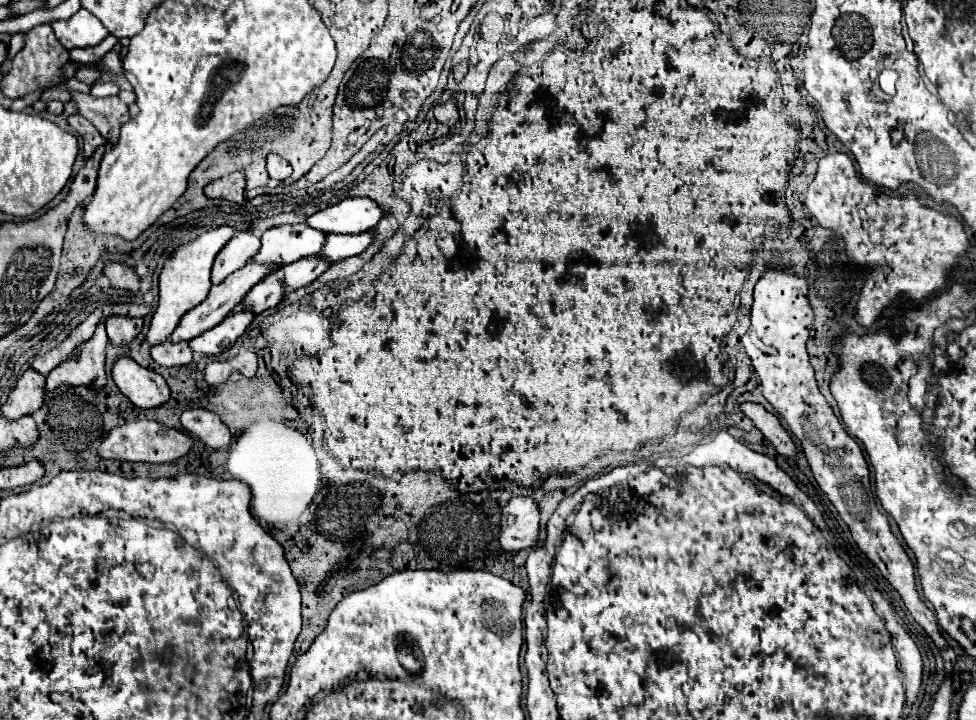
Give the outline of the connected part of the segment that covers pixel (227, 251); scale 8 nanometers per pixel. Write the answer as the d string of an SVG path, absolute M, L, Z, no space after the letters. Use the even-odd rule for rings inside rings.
M242 231L234 235L216 255L212 267L212 283L222 283L232 271L244 267L256 255L256 251L260 251L260 239L254 233Z

